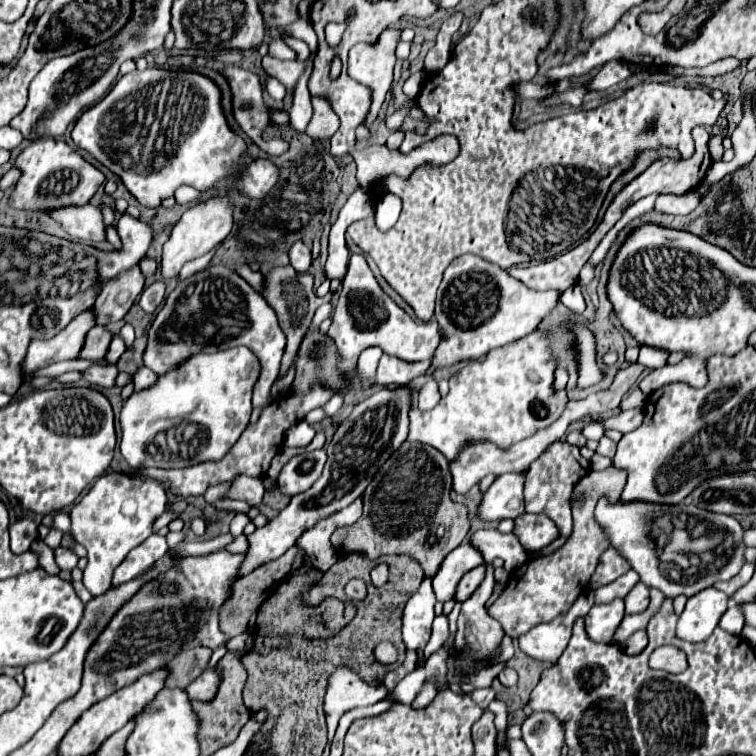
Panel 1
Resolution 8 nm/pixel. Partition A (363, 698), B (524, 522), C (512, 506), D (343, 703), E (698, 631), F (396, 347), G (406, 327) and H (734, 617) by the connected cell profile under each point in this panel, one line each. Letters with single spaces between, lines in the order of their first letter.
A D
B
C
E
F G
H

